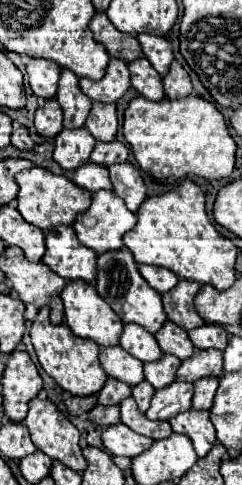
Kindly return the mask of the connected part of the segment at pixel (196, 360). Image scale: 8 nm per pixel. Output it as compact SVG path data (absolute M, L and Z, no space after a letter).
M196 350L188 360L182 360L178 368L178 380L196 382L204 376L220 376L222 374L222 352L220 350Z

